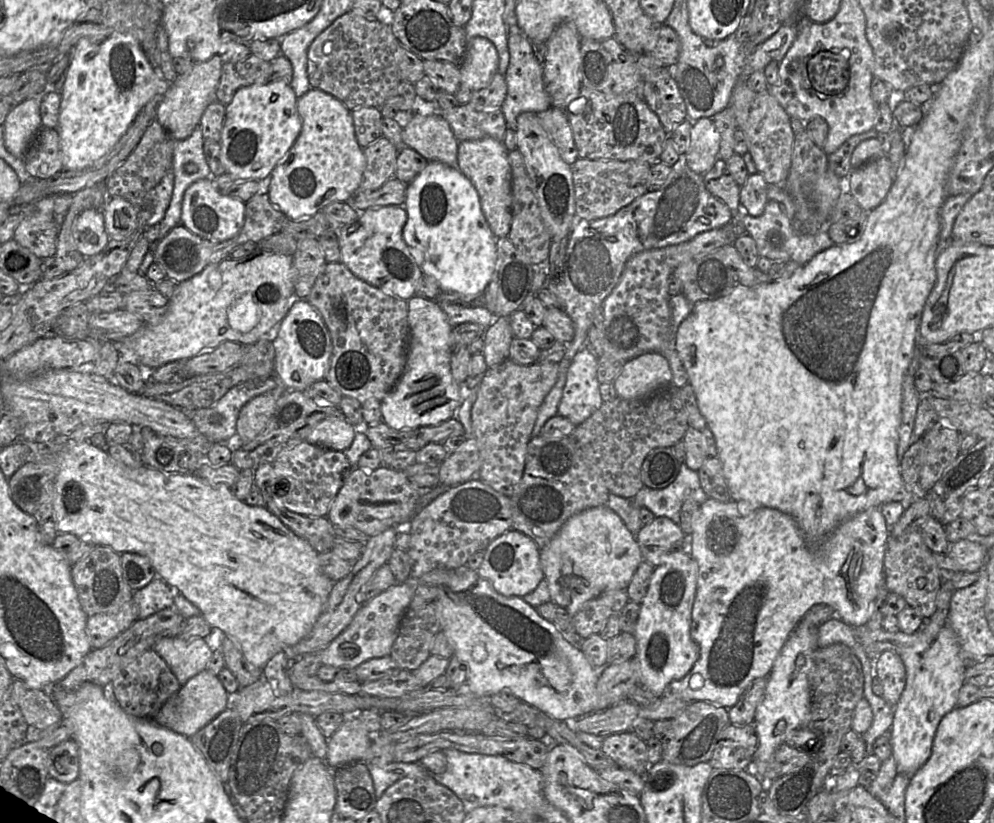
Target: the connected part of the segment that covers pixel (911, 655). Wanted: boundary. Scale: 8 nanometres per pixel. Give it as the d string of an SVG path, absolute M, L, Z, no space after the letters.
M866 624L853 628L872 662L873 680L878 677L876 661L886 650L899 654L905 665L906 686L895 706L890 743L897 772L911 777L931 756L934 737L942 718L958 706L958 694L965 683L966 670L961 658L958 638L948 625L940 630L932 642L927 642L920 632L907 634L901 630L894 633L884 629L871 630Z

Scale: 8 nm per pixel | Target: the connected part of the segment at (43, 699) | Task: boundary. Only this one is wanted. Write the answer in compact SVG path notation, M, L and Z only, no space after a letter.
M14 679L12 695L26 723L38 731L62 720L61 712L49 692L32 689L21 679Z

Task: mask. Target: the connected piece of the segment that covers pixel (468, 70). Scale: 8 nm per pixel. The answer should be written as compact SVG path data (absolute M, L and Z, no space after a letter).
M486 38L468 40L467 51L462 63L461 85L472 92L486 88L498 71L499 57L495 46Z

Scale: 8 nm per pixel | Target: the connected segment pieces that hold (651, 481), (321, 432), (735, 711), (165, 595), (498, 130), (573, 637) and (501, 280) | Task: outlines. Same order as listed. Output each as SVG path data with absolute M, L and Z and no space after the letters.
M657 447L645 457L641 467L641 478L644 486L662 489L672 483L680 470L673 447Z
M329 417L319 422L308 434L306 441L336 451L350 447L356 427L345 417Z
M767 677L755 679L744 691L738 702L728 709L731 724L749 725L753 722L756 709L767 687Z
M155 577L147 586L134 591L133 600L137 607L138 619L172 607L174 596L175 591L161 578Z
M460 104L458 107L453 109L440 109L440 114L449 123L456 139L459 142L466 140L478 140L488 137L503 142L507 125L501 108L477 111L469 104Z
M608 506L584 510L570 517L562 525L553 539L541 549L540 562L544 578L548 583L551 600L554 604L565 608L572 619L569 627L561 633L568 643L581 650L582 642L574 630L573 617L583 604L607 591L626 589L643 560L636 537L629 531L622 519Z
M508 237L496 239L497 259L483 294L484 306L495 317L510 316L521 308L533 281L533 265Z

